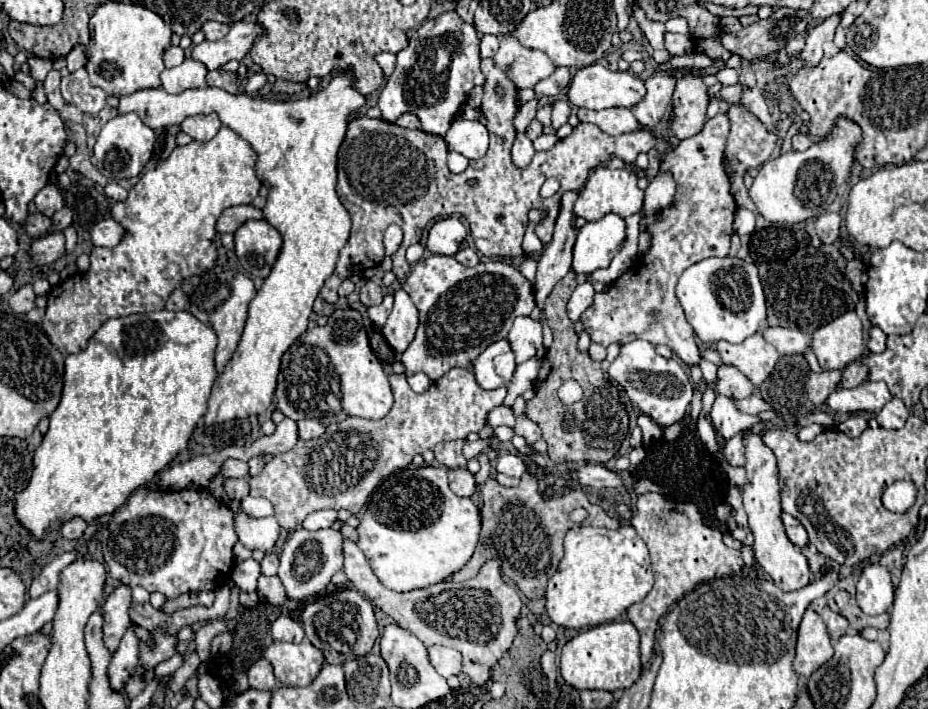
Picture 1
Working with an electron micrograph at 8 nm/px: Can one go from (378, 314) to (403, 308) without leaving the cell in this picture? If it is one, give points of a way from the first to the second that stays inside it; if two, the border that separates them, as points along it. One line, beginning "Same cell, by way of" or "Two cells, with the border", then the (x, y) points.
Two cells, with the border (380, 329), (381, 327), (384, 327), (384, 324), (386, 324), (390, 312), (392, 312), (394, 303), (393, 295)

